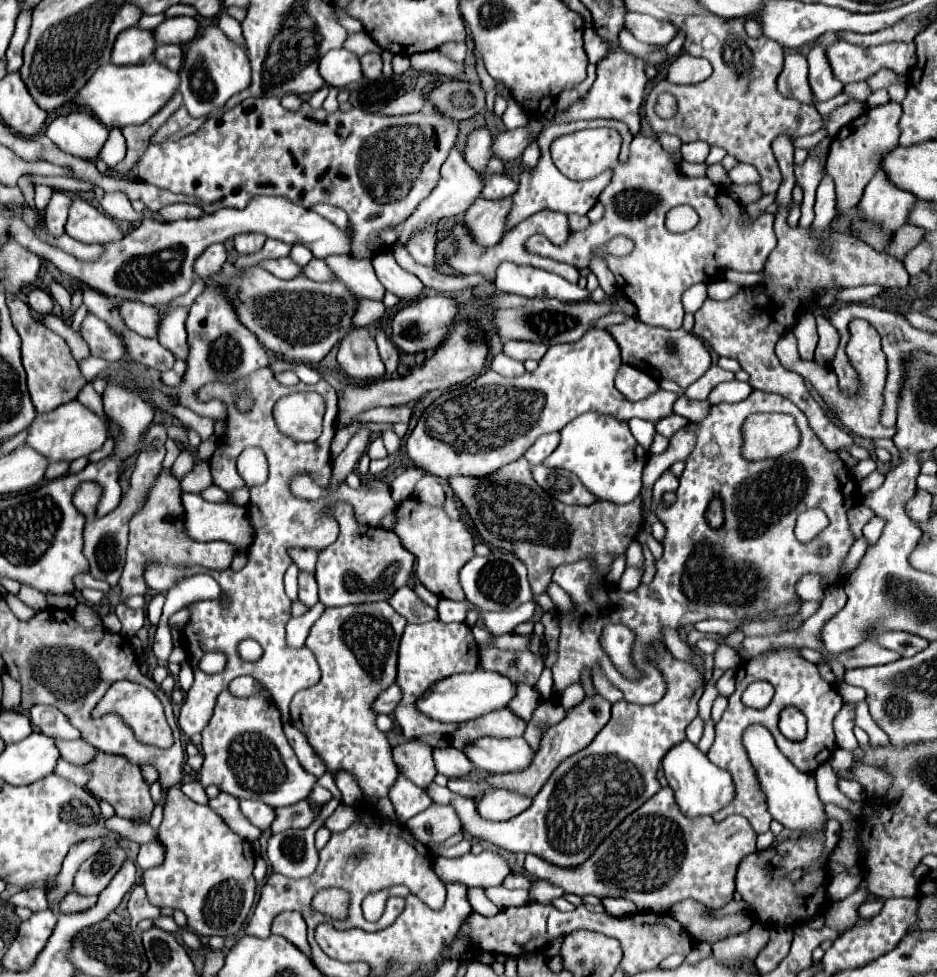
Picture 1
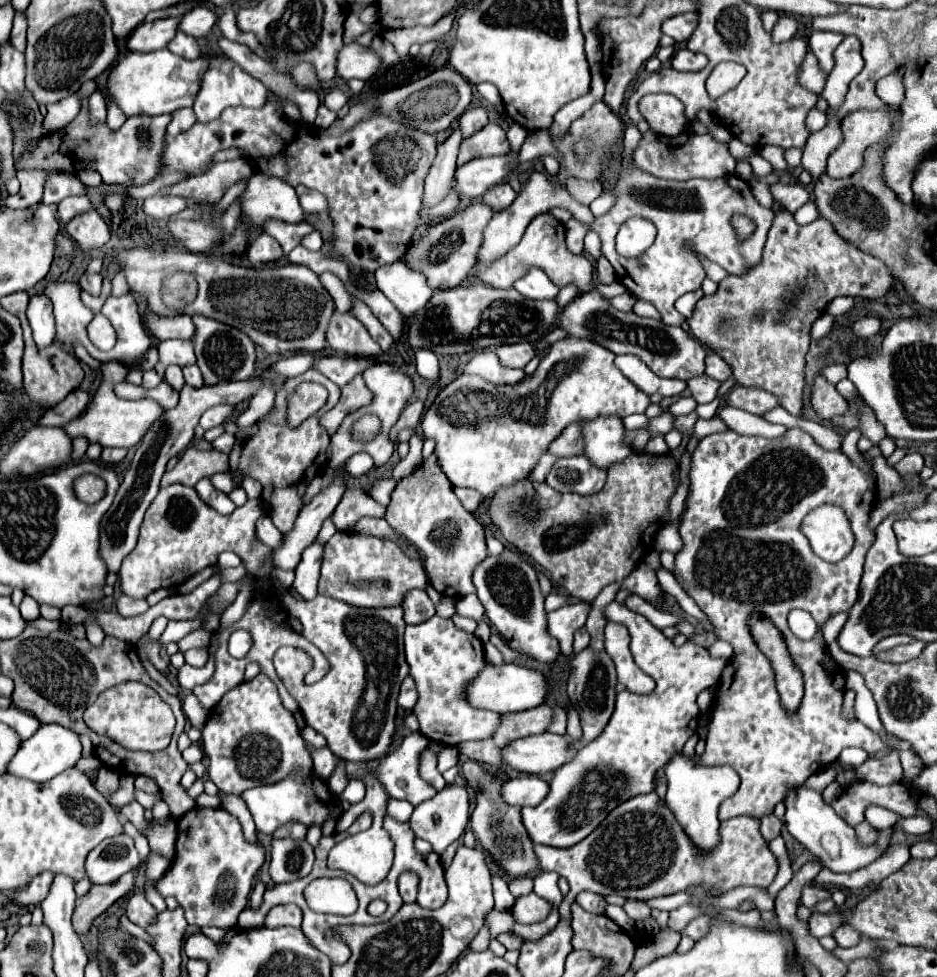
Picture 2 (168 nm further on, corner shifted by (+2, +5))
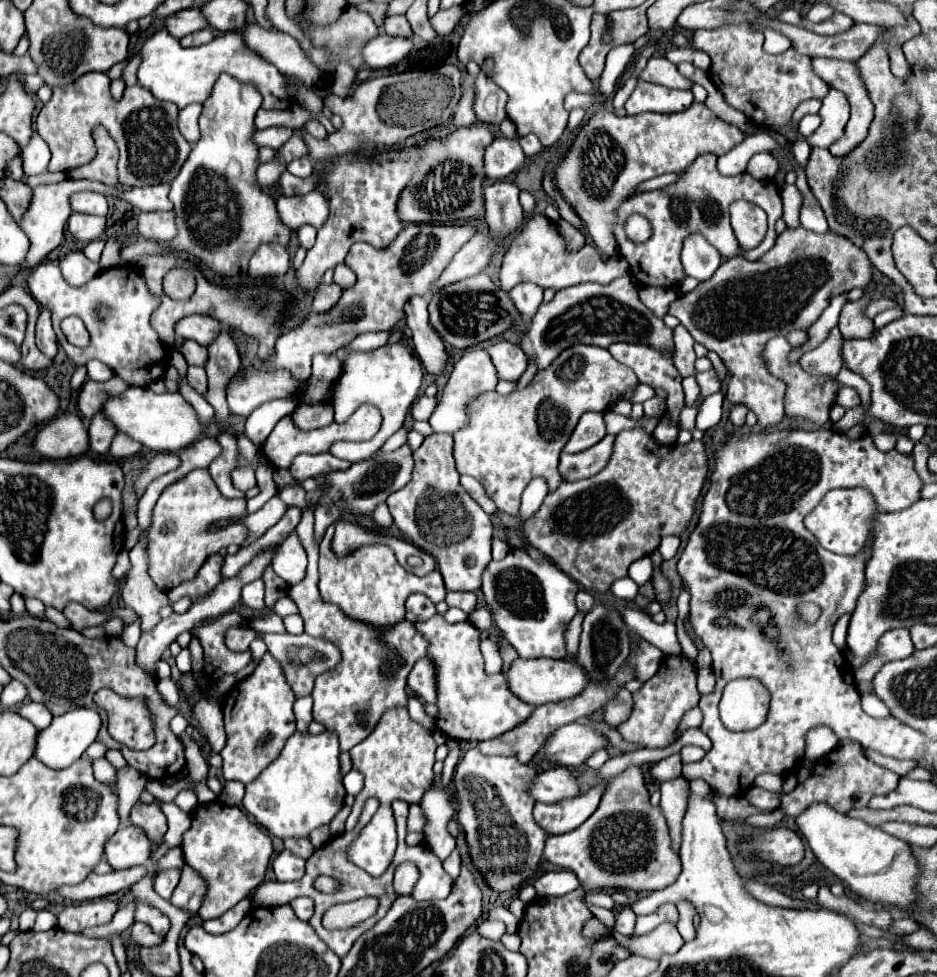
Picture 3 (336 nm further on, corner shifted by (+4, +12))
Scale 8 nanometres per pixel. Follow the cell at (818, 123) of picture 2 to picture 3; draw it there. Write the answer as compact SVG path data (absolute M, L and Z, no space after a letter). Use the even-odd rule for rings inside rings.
M815 114L815 116L805 116L801 122L799 122L799 132L805 136L805 138L809 138L817 128L819 128L819 124L821 124L821 118Z

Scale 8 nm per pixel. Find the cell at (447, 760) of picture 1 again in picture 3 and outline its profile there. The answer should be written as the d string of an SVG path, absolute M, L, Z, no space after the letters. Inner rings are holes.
M477 748L469 750L455 768L453 786L455 786L455 800L459 802L457 820L465 832L465 840L469 846L469 856L473 866L483 874L485 884L493 892L507 892L519 888L525 880L533 878L541 860L543 860L543 842L549 838L545 830L533 820L533 806L535 798L527 794L527 786L531 786L531 778L535 778L537 770L529 764L521 764L515 758L507 756L485 756Z

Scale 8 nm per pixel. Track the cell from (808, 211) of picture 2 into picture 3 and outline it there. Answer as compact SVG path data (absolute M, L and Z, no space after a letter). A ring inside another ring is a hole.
M815 206L815 208L803 208L801 210L801 224L803 224L805 230L817 232L817 234L825 234L829 230L827 220L823 216L823 210L819 206Z

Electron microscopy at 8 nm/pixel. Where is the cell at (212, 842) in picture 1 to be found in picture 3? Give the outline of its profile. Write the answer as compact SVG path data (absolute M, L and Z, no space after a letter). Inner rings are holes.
M221 802L201 804L191 812L191 820L193 824L183 834L181 850L185 862L207 880L209 892L199 908L199 916L211 920L225 914L263 882L273 844L271 838L237 806L221 806Z

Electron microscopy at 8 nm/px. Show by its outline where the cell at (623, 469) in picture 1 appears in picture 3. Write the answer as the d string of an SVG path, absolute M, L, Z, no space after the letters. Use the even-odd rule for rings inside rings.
M541 478L531 480L529 486L525 488L523 496L521 496L521 518L523 520L531 518L539 510L545 496L547 496L547 482L541 480Z

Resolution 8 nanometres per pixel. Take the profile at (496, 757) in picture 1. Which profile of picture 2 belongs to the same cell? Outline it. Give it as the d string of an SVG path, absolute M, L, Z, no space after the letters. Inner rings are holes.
M553 733L523 737L501 749L501 761L505 767L531 775L555 771L563 763L571 761L571 757L573 751L569 749L567 739Z

